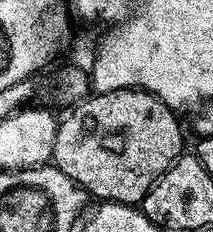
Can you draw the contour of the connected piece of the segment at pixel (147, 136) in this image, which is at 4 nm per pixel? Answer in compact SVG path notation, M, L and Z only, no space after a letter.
M137 88L111 91L109 94L94 92L72 106L64 118L60 118L52 164L85 190L98 202L114 201L120 205L140 206L147 191L182 156L185 137L181 134L178 114L163 104L155 95Z

